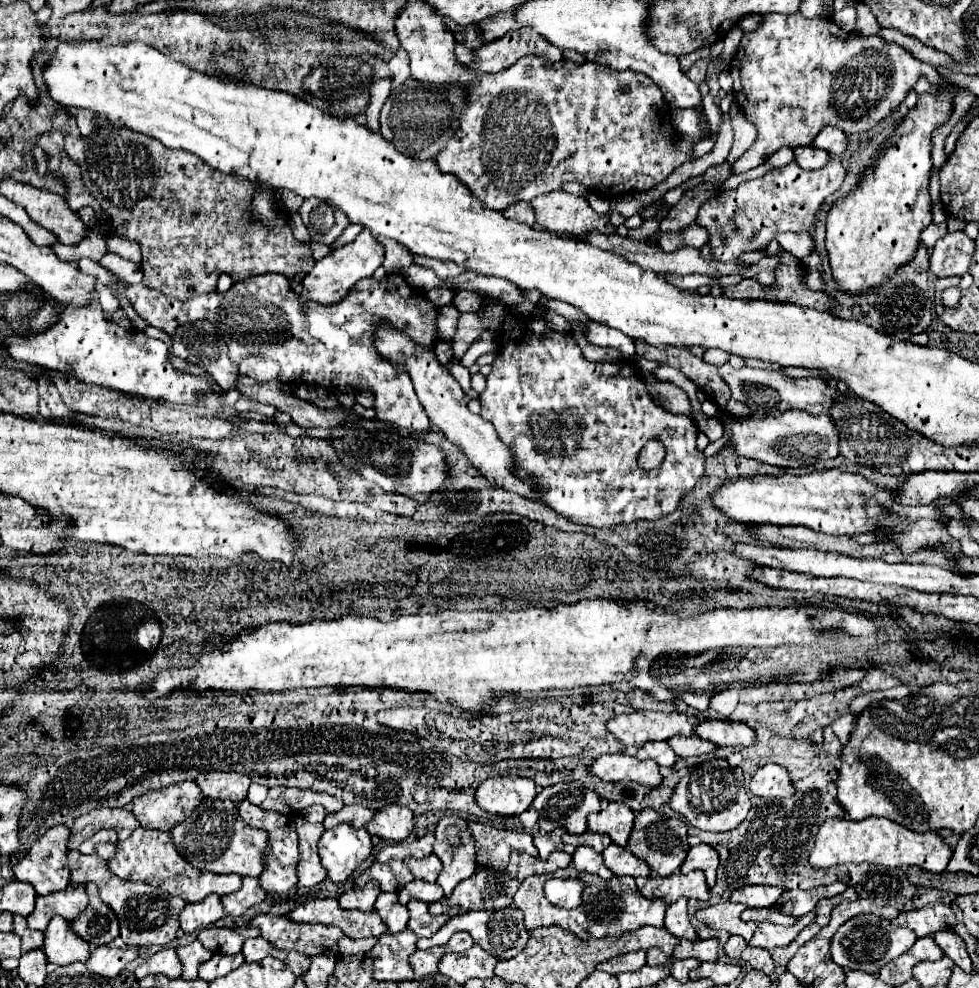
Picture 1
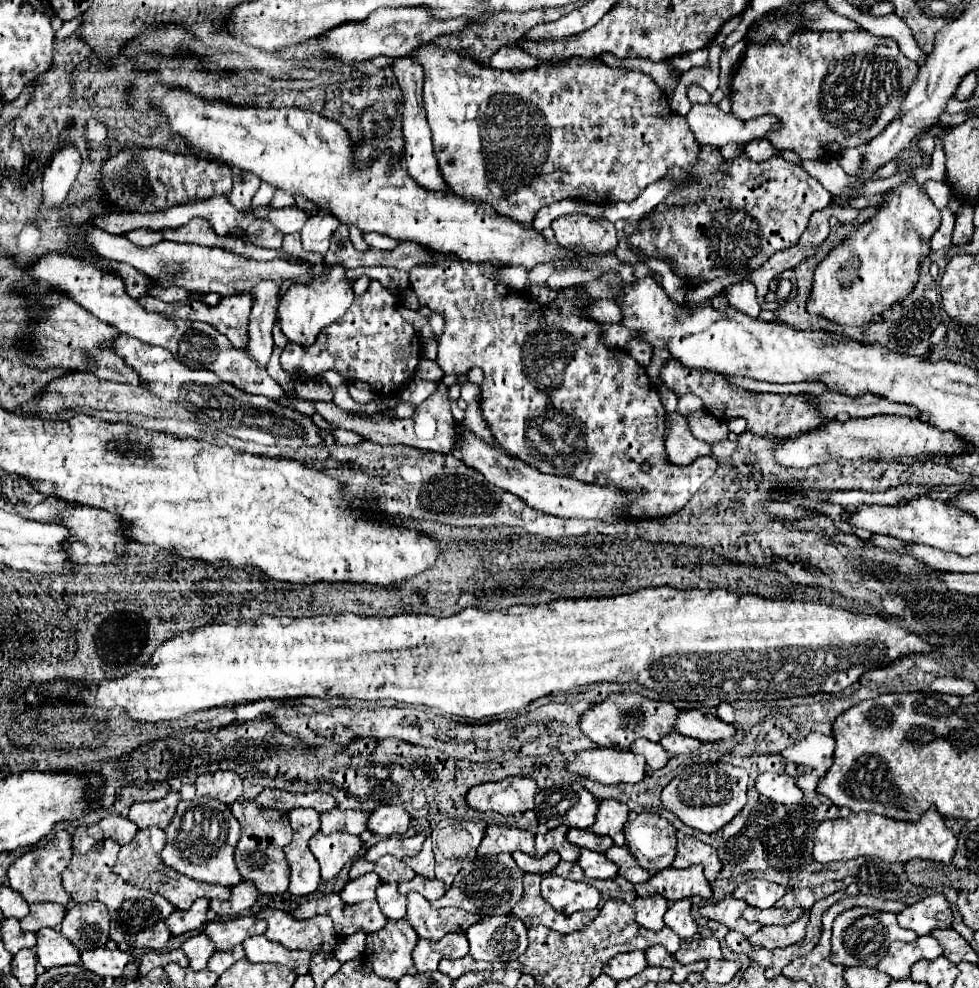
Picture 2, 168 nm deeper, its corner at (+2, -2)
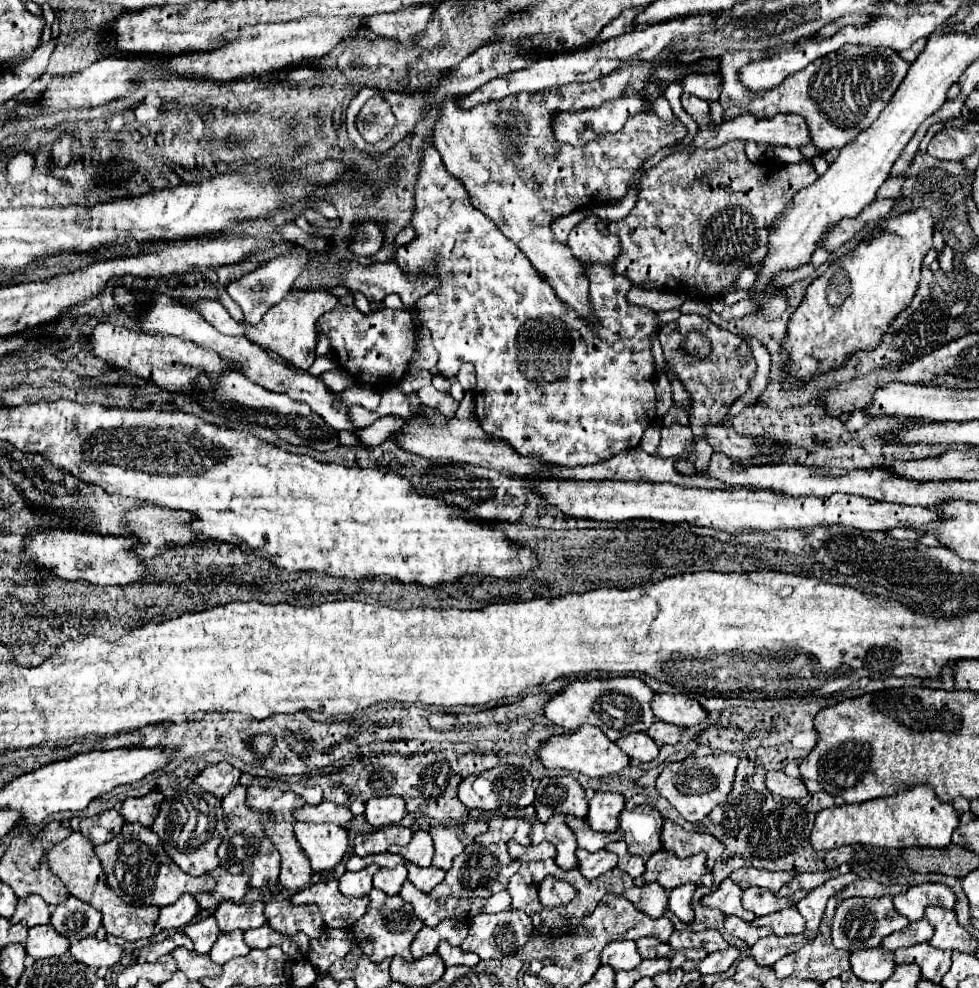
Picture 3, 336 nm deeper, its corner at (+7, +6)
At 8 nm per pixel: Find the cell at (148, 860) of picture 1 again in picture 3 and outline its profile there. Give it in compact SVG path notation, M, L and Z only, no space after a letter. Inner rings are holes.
M126 823L112 841L98 845L96 855L104 867L106 873L106 883L108 887L124 899L124 903L136 903L136 905L156 905L156 907L166 907L172 905L180 899L180 895L190 893L206 893L216 887L216 881L210 875L188 875L172 859L166 855L164 847L160 845L160 839L150 831L150 827L144 827L140 823Z

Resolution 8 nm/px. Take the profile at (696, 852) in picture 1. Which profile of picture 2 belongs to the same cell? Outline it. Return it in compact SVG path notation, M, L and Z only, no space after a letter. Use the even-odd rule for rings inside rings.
M685 835L677 841L677 855L673 861L675 869L685 869L691 865L701 863L705 867L705 877L709 883L715 881L717 873L721 871L721 861L717 857L717 851L711 845L705 845L697 837Z

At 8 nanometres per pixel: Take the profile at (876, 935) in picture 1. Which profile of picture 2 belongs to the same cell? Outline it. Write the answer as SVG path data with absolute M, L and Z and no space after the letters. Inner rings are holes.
M855 907L841 913L833 923L831 961L843 967L875 967L893 941L917 941L917 933L899 927L893 913L881 913L867 907Z

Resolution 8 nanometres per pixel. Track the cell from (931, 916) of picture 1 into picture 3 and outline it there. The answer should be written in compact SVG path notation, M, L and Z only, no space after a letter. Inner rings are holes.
M940 883L914 885L906 893L894 895L896 911L906 915L910 921L922 919L926 907L930 907L930 905L940 905L940 907L952 909L954 903L956 903L956 895L950 891L950 887L940 885Z

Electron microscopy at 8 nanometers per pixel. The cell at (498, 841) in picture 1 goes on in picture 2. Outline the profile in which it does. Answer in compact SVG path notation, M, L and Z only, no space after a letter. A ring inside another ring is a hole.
M489 825L485 837L477 849L479 857L499 855L499 853L513 853L523 851L527 855L535 855L535 835L523 829L509 829L503 825Z

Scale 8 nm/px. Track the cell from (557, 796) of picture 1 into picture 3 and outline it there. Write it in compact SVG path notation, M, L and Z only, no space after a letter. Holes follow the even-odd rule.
M544 777L536 789L536 815L548 821L554 813L586 817L588 801L582 785L572 777Z

